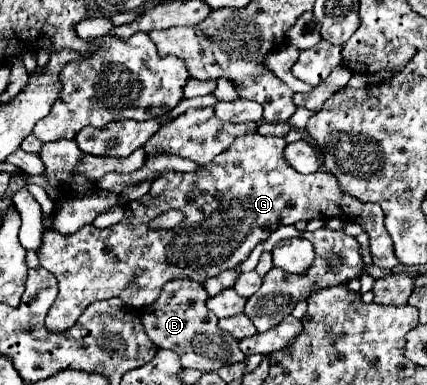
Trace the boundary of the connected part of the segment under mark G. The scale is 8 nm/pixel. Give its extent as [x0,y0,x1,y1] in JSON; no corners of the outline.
[37,132,399,332]

